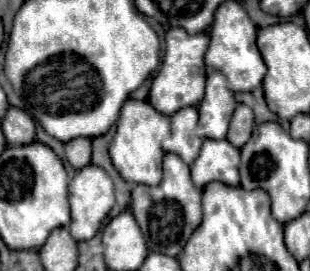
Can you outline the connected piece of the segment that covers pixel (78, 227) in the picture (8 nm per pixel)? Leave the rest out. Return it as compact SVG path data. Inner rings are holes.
M86 165L74 175L68 191L72 209L72 237L76 237L76 241L92 239L114 205L114 183L104 169Z

